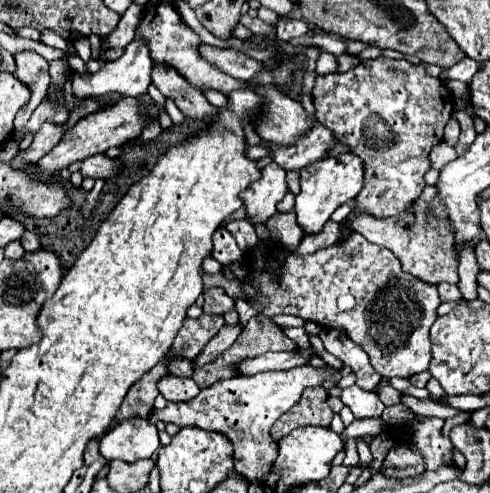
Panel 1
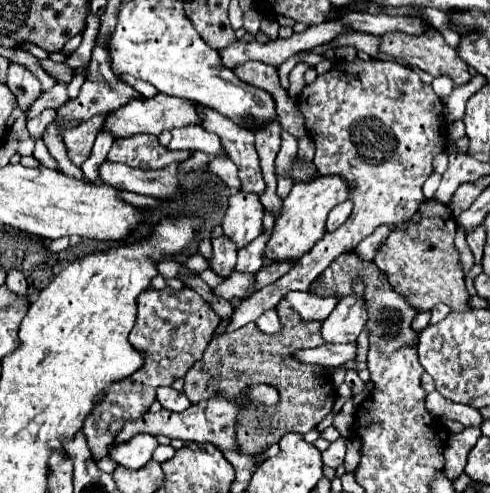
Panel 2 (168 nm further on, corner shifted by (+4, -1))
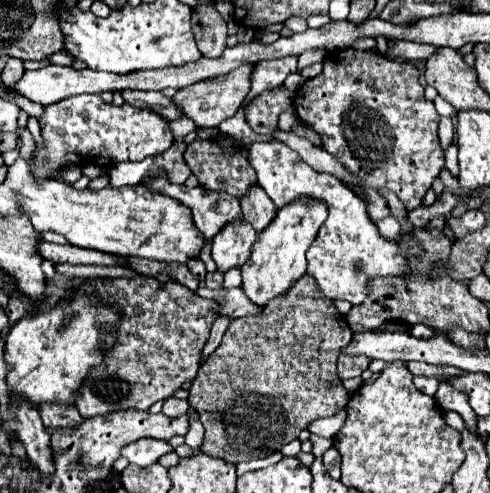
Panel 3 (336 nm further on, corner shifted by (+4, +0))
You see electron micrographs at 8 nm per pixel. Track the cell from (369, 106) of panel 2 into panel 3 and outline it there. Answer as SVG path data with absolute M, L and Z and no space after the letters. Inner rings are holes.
M354 48L330 52L322 64L322 74L306 80L294 96L298 118L310 124L322 136L322 146L326 152L336 156L348 170L360 176L362 184L368 188L366 208L374 222L388 216L388 206L378 194L380 188L396 192L408 210L418 208L432 180L444 166L444 156L438 142L438 112L434 110L434 104L424 98L424 88L418 82L418 68L412 62L400 64L382 58L376 50L360 52Z

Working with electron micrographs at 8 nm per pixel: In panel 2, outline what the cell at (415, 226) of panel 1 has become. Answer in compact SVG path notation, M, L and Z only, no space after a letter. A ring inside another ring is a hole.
M424 199L420 209L420 221L412 225L402 225L390 231L384 245L376 251L374 263L390 273L390 285L408 295L408 303L416 305L420 311L428 311L440 301L446 301L450 309L468 309L468 291L464 285L464 271L454 247L456 239L456 219L448 205L436 199Z

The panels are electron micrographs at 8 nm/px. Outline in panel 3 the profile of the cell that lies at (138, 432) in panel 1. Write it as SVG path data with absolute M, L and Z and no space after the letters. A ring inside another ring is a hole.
M140 438L128 446L124 446L122 456L128 458L136 466L152 466L158 462L160 456L174 452L174 448L166 440L156 440L156 438Z

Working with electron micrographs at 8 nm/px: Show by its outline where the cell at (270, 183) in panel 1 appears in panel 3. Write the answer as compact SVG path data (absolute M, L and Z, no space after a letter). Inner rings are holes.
M246 220L226 226L212 240L212 258L218 266L218 272L224 274L230 268L236 268L248 262L254 240L256 240L256 232L252 232L252 226Z

